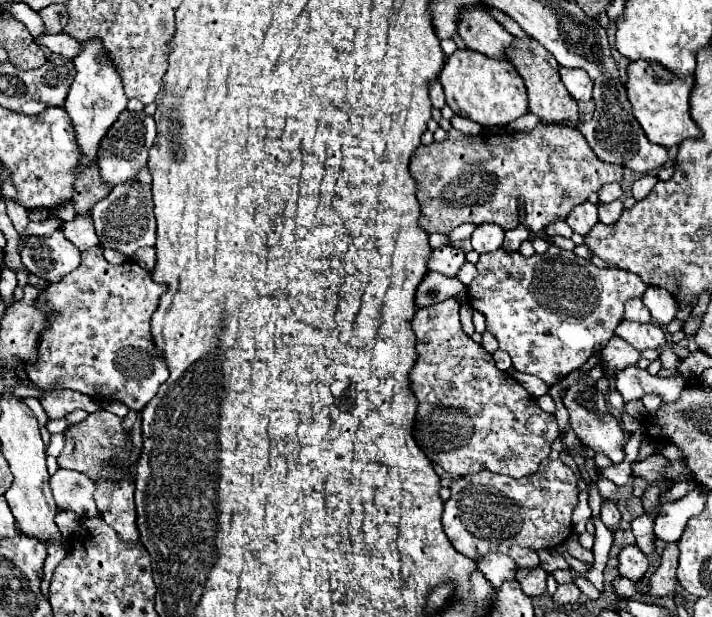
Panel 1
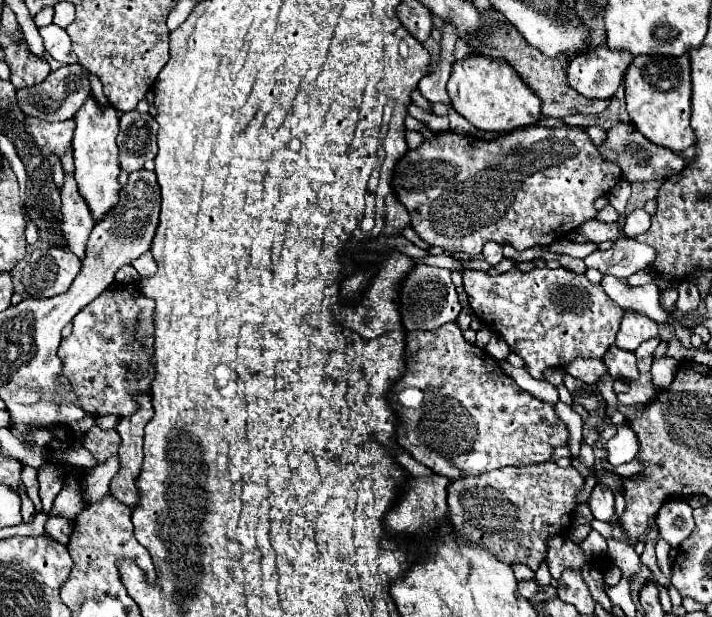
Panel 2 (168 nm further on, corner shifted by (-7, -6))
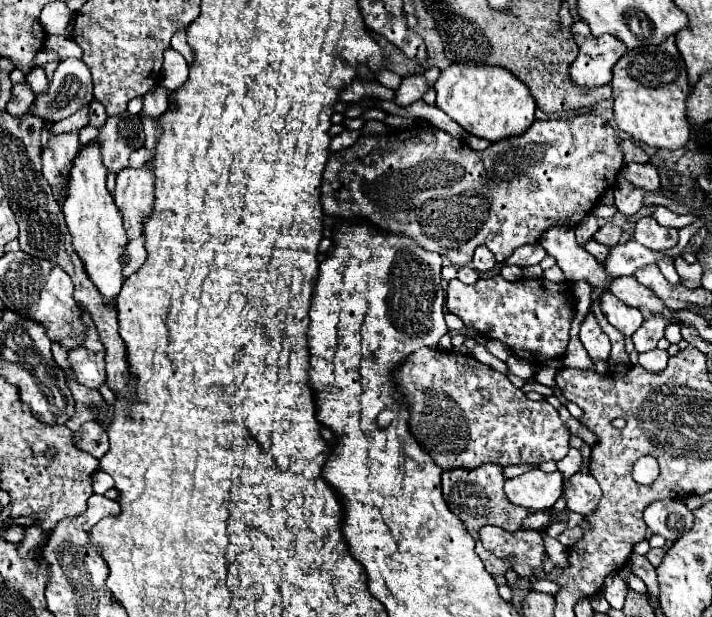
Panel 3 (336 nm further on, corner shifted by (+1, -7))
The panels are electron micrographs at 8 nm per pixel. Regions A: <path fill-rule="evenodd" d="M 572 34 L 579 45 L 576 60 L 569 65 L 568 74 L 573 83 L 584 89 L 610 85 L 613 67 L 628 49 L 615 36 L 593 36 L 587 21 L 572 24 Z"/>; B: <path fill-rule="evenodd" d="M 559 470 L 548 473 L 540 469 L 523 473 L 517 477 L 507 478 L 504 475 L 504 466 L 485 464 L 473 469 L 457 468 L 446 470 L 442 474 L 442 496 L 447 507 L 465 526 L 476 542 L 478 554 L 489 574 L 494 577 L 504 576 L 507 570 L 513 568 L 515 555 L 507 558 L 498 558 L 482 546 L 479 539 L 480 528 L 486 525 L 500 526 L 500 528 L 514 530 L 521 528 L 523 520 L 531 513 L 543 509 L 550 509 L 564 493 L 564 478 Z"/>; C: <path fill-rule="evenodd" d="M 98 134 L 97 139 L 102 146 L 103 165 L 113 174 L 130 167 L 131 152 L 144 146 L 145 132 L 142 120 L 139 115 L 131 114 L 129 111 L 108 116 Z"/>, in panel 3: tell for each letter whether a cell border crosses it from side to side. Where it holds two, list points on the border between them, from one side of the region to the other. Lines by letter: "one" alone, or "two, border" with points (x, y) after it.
A: one
B: two, border (508, 478), (503, 483), (503, 492), (506, 497), (516, 505), (526, 506), (532, 512)
C: one

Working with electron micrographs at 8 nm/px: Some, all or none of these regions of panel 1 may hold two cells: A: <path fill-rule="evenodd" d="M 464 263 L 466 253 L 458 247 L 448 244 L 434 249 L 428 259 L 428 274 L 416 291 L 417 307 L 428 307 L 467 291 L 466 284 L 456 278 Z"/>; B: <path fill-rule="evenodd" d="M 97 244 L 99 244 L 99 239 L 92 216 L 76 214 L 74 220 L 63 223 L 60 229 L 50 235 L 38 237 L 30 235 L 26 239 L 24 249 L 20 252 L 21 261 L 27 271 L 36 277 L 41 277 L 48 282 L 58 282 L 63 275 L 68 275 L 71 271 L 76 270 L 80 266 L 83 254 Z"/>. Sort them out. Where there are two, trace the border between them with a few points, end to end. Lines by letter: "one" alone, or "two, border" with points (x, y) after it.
A: two, border (429, 271), (434, 270), (437, 273), (455, 278)
B: two, border (61, 228), (63, 234), (83, 253)

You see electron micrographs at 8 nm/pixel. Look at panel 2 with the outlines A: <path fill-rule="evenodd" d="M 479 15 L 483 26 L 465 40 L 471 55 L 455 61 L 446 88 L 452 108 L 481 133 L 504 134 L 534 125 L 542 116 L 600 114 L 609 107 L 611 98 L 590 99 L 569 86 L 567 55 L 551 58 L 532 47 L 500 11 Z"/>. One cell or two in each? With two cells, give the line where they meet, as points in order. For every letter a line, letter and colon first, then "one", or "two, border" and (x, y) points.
A: two, border (471, 54), (503, 58), (541, 99), (542, 115)

